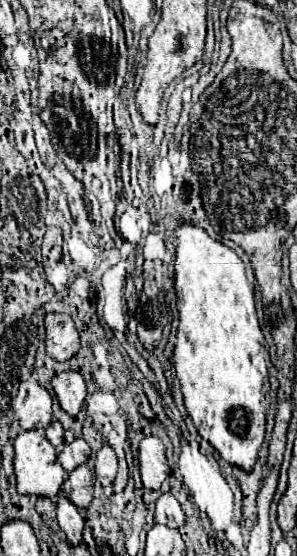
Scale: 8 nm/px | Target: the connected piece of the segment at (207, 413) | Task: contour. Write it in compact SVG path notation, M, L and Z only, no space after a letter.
M179 225L177 241L179 243L175 259L175 293L181 321L177 327L173 359L177 359L175 371L181 385L183 401L199 435L205 437L227 463L241 467L249 473L263 445L265 417L271 403L271 399L267 397L269 373L265 365L253 365L253 357L257 357L265 345L255 315L253 285L247 281L245 265L239 259L239 255L227 245L213 241L201 227Z

